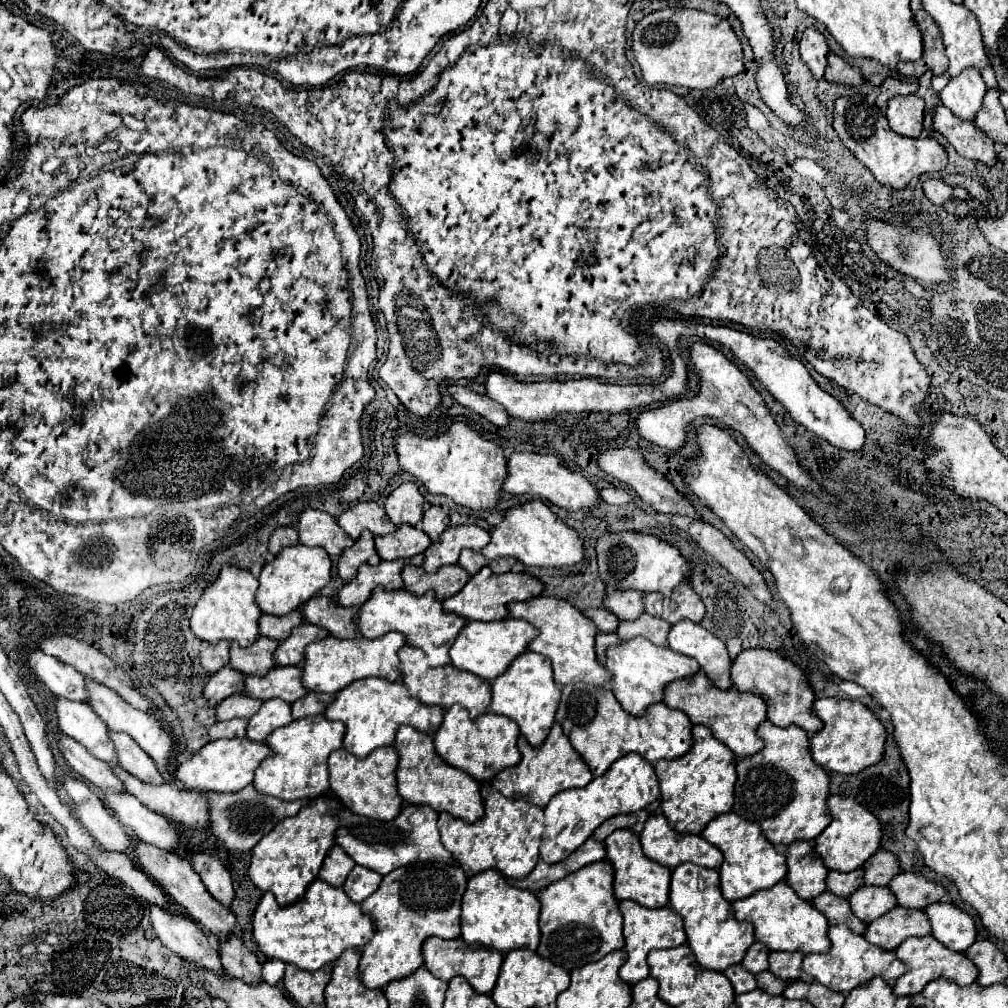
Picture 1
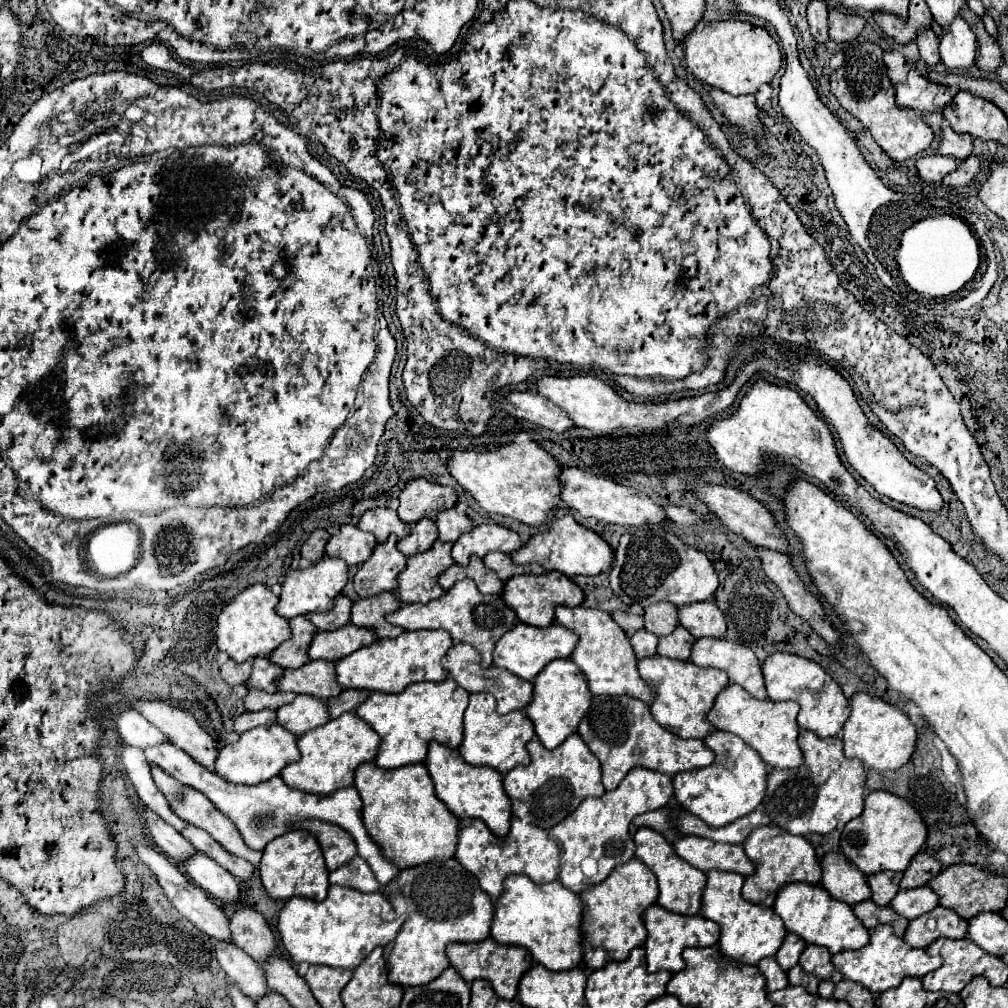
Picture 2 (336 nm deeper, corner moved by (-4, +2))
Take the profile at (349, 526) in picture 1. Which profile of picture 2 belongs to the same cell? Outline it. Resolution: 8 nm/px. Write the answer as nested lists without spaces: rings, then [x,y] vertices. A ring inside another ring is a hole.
[[[376,508],[376,510],[368,510],[362,514],[358,526],[362,530],[368,530],[376,536],[376,540],[382,544],[390,534],[396,534],[398,538],[408,536],[410,532],[410,524],[400,522],[398,514],[390,508]]]

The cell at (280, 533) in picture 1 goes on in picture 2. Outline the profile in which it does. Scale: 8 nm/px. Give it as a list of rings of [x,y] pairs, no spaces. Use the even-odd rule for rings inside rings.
[[[314,530],[310,534],[310,538],[302,544],[302,550],[300,550],[302,558],[306,558],[310,562],[318,562],[324,556],[324,544],[328,542],[328,538],[330,538],[330,534],[326,530]]]

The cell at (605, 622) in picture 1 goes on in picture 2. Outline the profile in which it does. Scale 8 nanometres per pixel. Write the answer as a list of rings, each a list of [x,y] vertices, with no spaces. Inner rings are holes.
[[[620,610],[612,612],[612,618],[614,618],[614,622],[616,622],[616,624],[626,632],[626,634],[632,634],[632,632],[636,632],[636,630],[640,630],[640,628],[644,626],[642,616],[626,614],[626,612],[620,612]]]

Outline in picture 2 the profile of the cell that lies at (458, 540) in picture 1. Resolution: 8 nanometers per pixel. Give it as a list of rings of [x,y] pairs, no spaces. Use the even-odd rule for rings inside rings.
[[[480,524],[456,540],[456,544],[452,548],[452,558],[456,564],[466,566],[468,558],[472,554],[476,554],[480,558],[492,550],[510,554],[520,546],[522,546],[522,542],[516,532],[512,532],[504,526],[498,526],[498,524]]]

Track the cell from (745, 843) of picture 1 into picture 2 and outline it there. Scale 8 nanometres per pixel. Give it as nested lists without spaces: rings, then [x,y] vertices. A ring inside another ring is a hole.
[[[758,826],[752,830],[752,834],[742,842],[742,848],[746,856],[756,866],[756,872],[746,876],[742,896],[748,902],[772,906],[774,896],[778,888],[792,884],[792,882],[806,882],[806,884],[818,884],[822,876],[820,862],[816,858],[816,852],[812,844],[804,836],[792,836],[778,826]]]

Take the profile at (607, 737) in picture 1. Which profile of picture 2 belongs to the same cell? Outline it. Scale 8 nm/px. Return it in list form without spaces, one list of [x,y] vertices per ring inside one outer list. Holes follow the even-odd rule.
[[[594,696],[588,714],[578,724],[578,734],[602,764],[602,784],[614,790],[630,768],[642,766],[668,776],[702,768],[714,762],[714,752],[702,740],[684,740],[654,722],[646,702],[632,696]]]

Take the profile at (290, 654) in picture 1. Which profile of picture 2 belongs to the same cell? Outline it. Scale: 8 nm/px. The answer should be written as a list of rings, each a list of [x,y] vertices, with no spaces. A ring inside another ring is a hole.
[[[346,624],[334,632],[316,632],[308,648],[308,658],[330,662],[340,660],[342,656],[348,656],[358,648],[372,644],[374,640],[374,632],[370,632],[368,628],[358,628],[354,624]]]

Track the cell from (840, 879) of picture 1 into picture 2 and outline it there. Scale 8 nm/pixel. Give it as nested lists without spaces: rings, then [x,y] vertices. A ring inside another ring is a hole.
[[[890,870],[868,876],[868,886],[872,892],[870,900],[878,906],[886,906],[892,900],[892,896],[898,892],[900,878],[902,878],[902,872],[890,872]]]

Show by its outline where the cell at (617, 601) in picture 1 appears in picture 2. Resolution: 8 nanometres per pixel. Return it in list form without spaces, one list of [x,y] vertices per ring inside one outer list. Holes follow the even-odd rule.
[[[656,602],[644,610],[644,628],[656,636],[666,636],[678,626],[676,606],[670,602]]]

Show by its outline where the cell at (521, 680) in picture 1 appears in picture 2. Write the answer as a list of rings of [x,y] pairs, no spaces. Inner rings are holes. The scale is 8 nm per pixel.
[[[568,658],[552,660],[552,662],[546,664],[544,670],[534,678],[532,700],[530,700],[530,704],[528,704],[524,710],[526,710],[526,716],[528,716],[528,718],[532,720],[532,724],[534,724],[536,738],[538,738],[548,750],[556,748],[556,746],[562,744],[570,734],[574,734],[576,728],[578,728],[578,720],[582,720],[584,712],[588,712],[592,694],[588,692],[588,688],[584,688],[584,684],[586,684],[584,674],[580,672],[580,676],[578,676],[576,664],[572,664],[572,660],[568,660]]]

